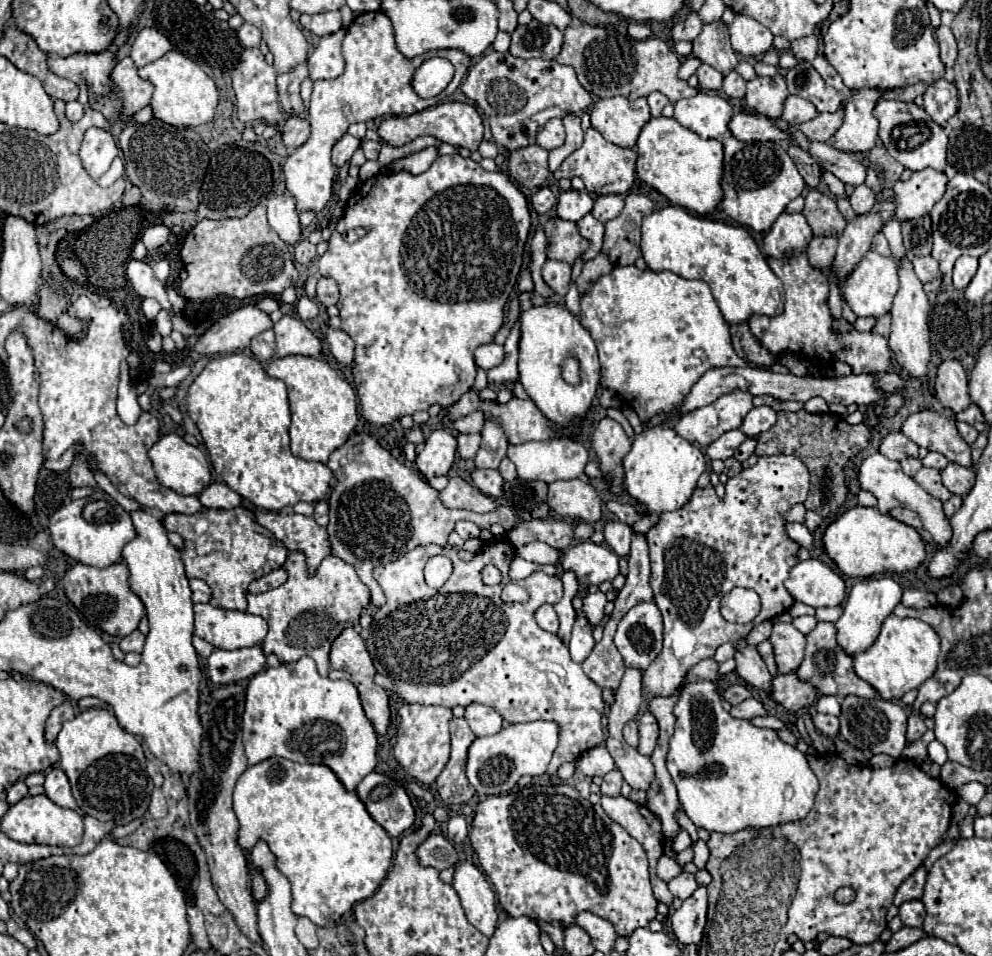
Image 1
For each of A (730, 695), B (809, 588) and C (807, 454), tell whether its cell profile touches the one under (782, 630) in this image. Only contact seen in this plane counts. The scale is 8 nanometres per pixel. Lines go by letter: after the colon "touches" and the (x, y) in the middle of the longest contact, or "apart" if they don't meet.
A: apart
B: apart
C: apart

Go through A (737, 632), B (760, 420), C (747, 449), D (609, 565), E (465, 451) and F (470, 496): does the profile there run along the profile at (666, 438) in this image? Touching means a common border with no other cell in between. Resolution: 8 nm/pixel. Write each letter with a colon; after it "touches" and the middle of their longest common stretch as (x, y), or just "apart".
A: touches (681, 507)
B: apart
C: apart
D: apart
E: apart
F: apart

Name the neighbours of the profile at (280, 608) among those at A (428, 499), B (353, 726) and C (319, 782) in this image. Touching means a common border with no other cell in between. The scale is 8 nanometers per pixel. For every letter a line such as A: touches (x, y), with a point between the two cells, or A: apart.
A: touches (357, 575)
B: touches (312, 659)
C: apart

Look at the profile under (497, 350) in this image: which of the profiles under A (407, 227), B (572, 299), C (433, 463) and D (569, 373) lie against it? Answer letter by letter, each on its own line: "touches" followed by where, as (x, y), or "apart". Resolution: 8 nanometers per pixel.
A: touches (475, 349)
B: apart
C: apart
D: apart

